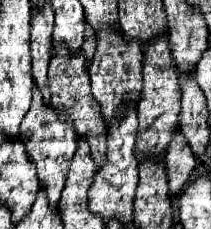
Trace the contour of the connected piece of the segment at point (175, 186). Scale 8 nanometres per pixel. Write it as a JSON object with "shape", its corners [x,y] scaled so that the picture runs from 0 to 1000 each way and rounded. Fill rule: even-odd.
{"shape":[[[829,581],[820,616],[801,633],[801,659],[782,677],[782,738],[791,738],[791,782],[801,782],[801,843],[810,860],[858,852],[877,799],[896,790],[915,738],[924,738],[924,686],[867,598],[867,581]]]}

